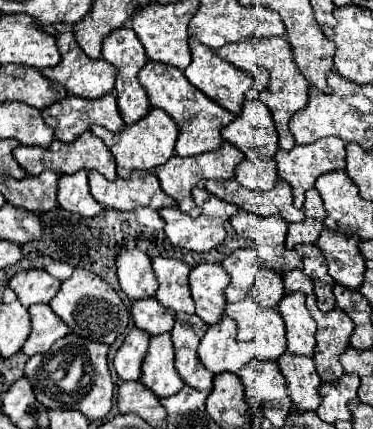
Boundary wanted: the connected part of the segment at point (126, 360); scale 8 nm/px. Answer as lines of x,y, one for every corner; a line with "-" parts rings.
133,329
125,337
123,345
119,347
113,359
113,367
121,381
139,381
141,361
147,353
147,345
149,345
149,335
143,333
141,329

